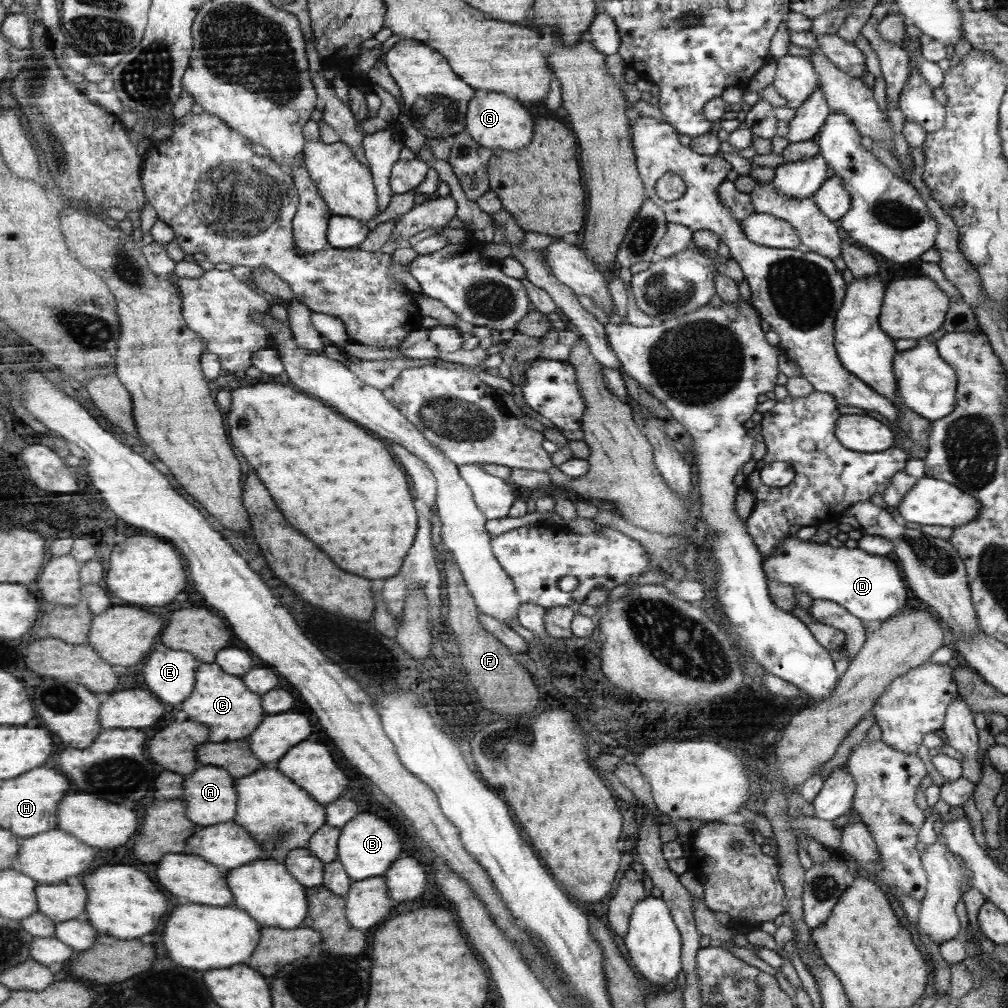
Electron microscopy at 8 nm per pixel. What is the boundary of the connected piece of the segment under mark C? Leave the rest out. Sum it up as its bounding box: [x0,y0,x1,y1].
[179,661,266,741]

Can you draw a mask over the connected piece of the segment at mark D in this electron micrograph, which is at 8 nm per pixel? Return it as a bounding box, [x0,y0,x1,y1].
[764,536,908,621]

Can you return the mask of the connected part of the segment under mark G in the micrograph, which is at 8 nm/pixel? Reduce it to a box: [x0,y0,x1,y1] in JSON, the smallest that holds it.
[465,91,534,151]

